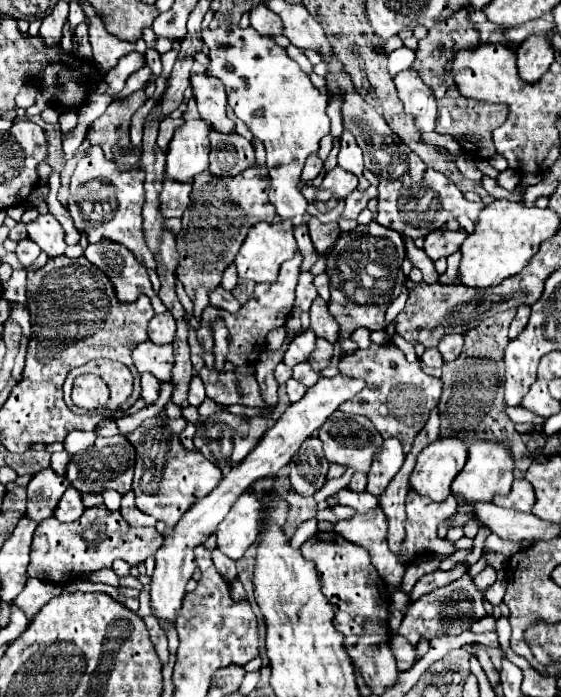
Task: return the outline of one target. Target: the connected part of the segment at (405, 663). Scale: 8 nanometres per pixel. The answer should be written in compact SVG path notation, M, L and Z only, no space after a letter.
M393 637L389 641L389 647L397 659L397 669L399 671L407 671L415 665L417 661L417 653L415 653L415 647L411 643L407 643L407 639L403 637Z

